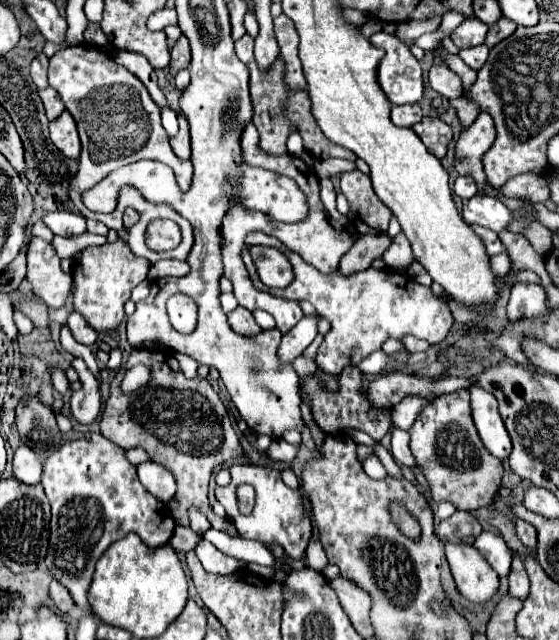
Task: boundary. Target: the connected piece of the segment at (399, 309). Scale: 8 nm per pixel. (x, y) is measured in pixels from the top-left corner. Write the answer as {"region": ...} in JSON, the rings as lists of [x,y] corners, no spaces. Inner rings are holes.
{"region":[[[261,232],[250,233],[246,237],[245,248],[242,251],[242,259],[250,275],[253,285],[261,291],[269,291],[275,297],[281,299],[291,299],[291,301],[309,301],[319,317],[325,317],[331,323],[329,333],[325,335],[319,353],[315,357],[317,365],[325,373],[341,373],[343,367],[347,365],[359,365],[369,353],[381,349],[383,341],[389,337],[401,339],[403,335],[411,333],[419,339],[431,339],[435,343],[441,343],[451,325],[453,325],[453,315],[449,307],[437,299],[429,287],[417,283],[413,277],[407,273],[397,273],[391,269],[365,269],[353,275],[343,275],[339,271],[331,275],[323,275],[309,263],[305,263],[297,253],[289,251],[279,239],[268,236]],[[256,243],[264,243],[266,246],[281,249],[295,271],[295,279],[287,289],[263,289],[255,265],[250,256],[249,247]]]}

